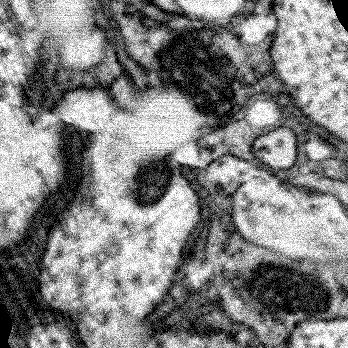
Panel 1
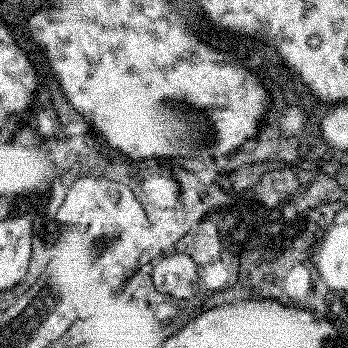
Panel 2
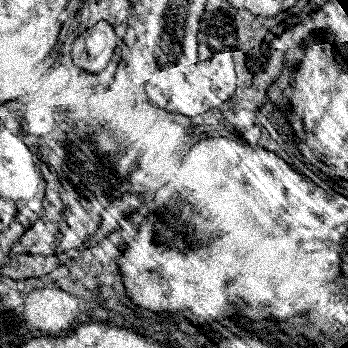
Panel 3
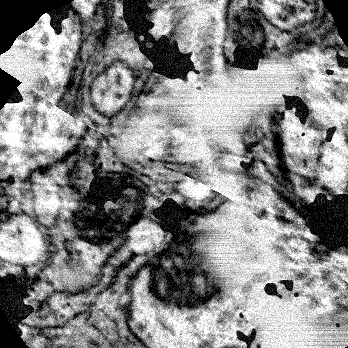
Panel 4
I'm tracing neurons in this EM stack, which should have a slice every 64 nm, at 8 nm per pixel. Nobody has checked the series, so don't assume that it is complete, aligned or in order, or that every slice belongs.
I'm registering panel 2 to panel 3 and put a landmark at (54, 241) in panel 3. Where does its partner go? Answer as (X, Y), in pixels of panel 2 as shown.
(311, 187)

